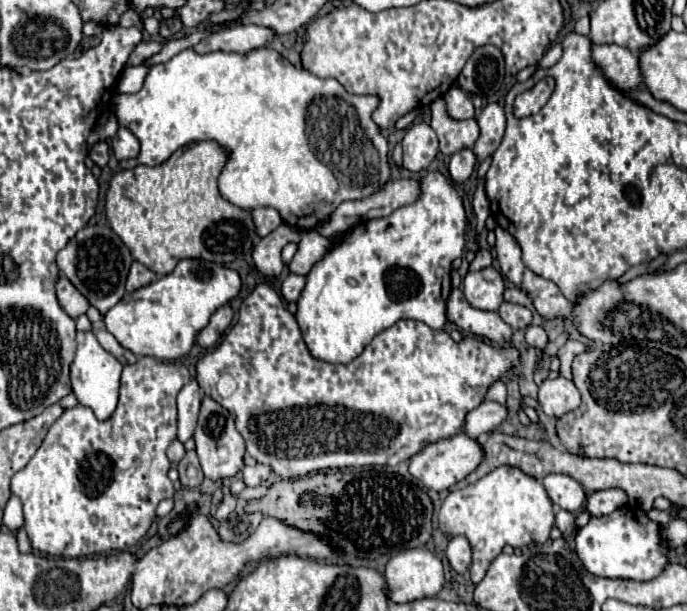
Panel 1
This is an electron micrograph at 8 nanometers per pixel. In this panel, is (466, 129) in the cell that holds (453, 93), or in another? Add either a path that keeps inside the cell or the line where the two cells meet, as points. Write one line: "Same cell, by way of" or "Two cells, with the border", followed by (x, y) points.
Two cells, with the border (443, 97), (446, 107), (446, 114), (448, 114), (450, 118), (454, 118), (454, 120), (467, 120), (476, 118)

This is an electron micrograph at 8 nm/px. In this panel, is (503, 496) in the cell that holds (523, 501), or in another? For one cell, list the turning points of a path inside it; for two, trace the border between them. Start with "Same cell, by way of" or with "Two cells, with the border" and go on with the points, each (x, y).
Same cell, by way of (514, 495)

